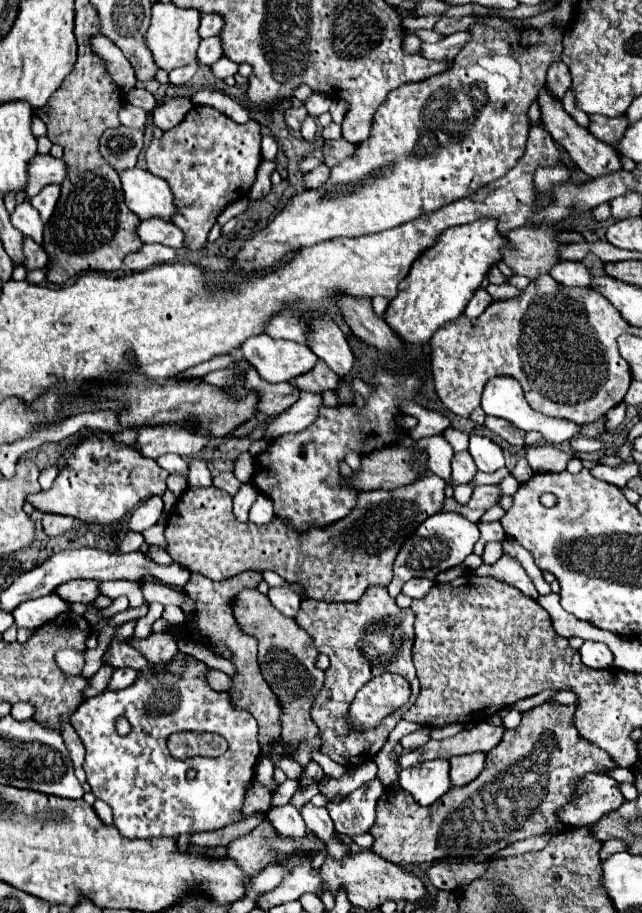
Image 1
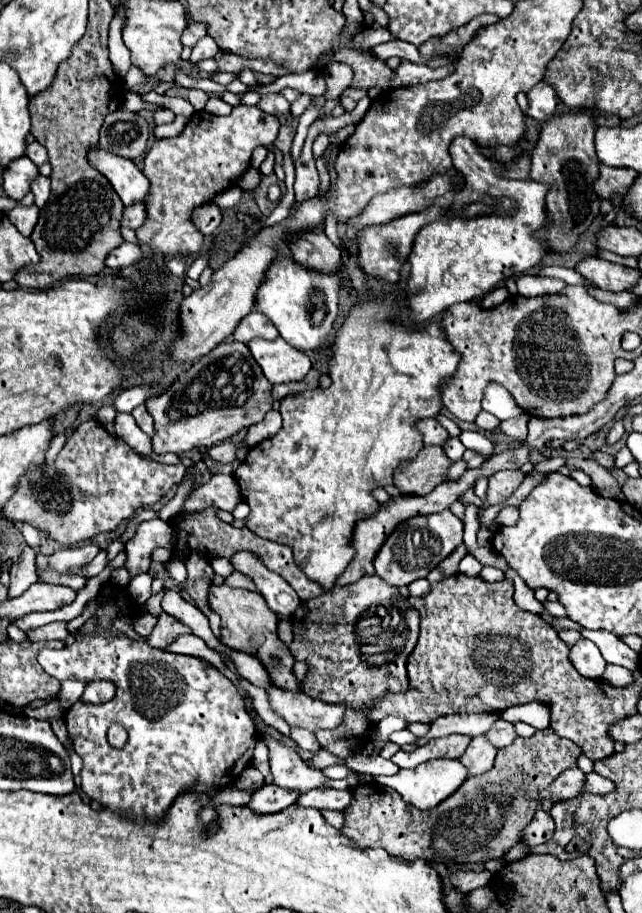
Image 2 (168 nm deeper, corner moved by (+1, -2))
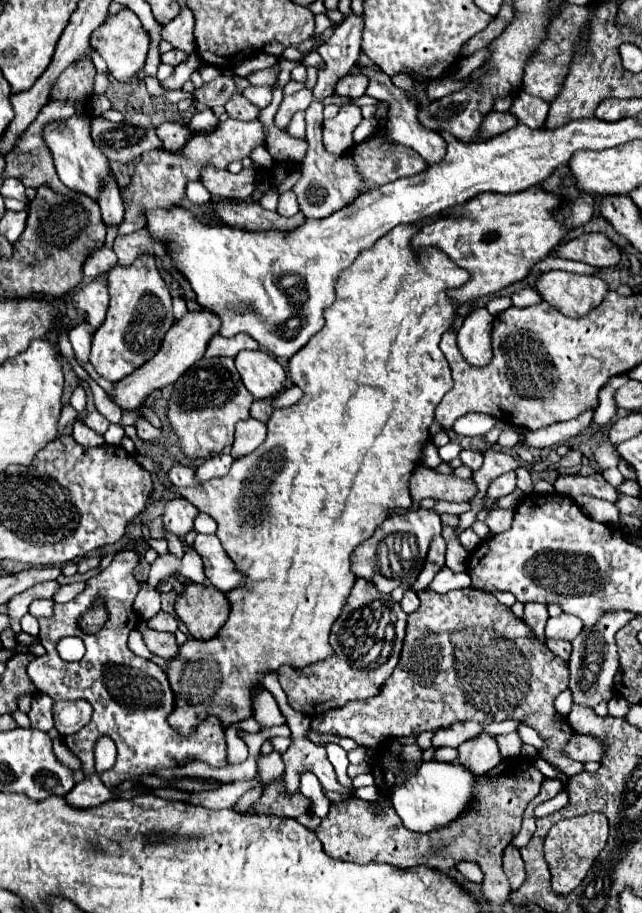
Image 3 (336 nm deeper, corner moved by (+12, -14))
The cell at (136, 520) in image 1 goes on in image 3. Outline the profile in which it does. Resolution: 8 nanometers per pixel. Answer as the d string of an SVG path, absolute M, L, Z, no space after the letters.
M74 582L71 584L63 585L60 590L55 594L53 600L55 603L67 603L71 601L85 589L85 582Z

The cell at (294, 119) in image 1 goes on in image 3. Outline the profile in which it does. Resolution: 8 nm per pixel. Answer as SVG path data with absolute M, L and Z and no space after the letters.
M238 91L232 93L232 97L226 101L224 109L226 109L226 115L228 115L228 117L238 119L238 121L252 121L252 119L256 119L258 113L260 113L260 109L258 109L258 107L252 107L252 103L248 103L248 101L242 97L242 93L238 93Z

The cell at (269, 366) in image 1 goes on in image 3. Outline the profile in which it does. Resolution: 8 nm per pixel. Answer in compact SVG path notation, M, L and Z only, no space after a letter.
M260 349L240 351L234 361L244 387L254 395L254 399L268 399L284 391L286 373L270 353Z

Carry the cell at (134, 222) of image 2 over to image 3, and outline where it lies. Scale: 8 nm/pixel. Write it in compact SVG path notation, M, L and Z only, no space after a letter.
M112 177L104 179L100 197L98 197L98 205L102 209L102 219L106 225L120 225L122 223L124 207L122 207L122 199L120 199L120 189L112 181Z

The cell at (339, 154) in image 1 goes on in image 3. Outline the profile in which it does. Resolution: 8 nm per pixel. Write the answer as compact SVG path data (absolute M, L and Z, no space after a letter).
M212 201L212 205L216 219L220 219L226 225L246 227L246 229L290 231L306 219L300 213L294 217L282 217L276 211L264 209L260 203L248 203L248 201Z

